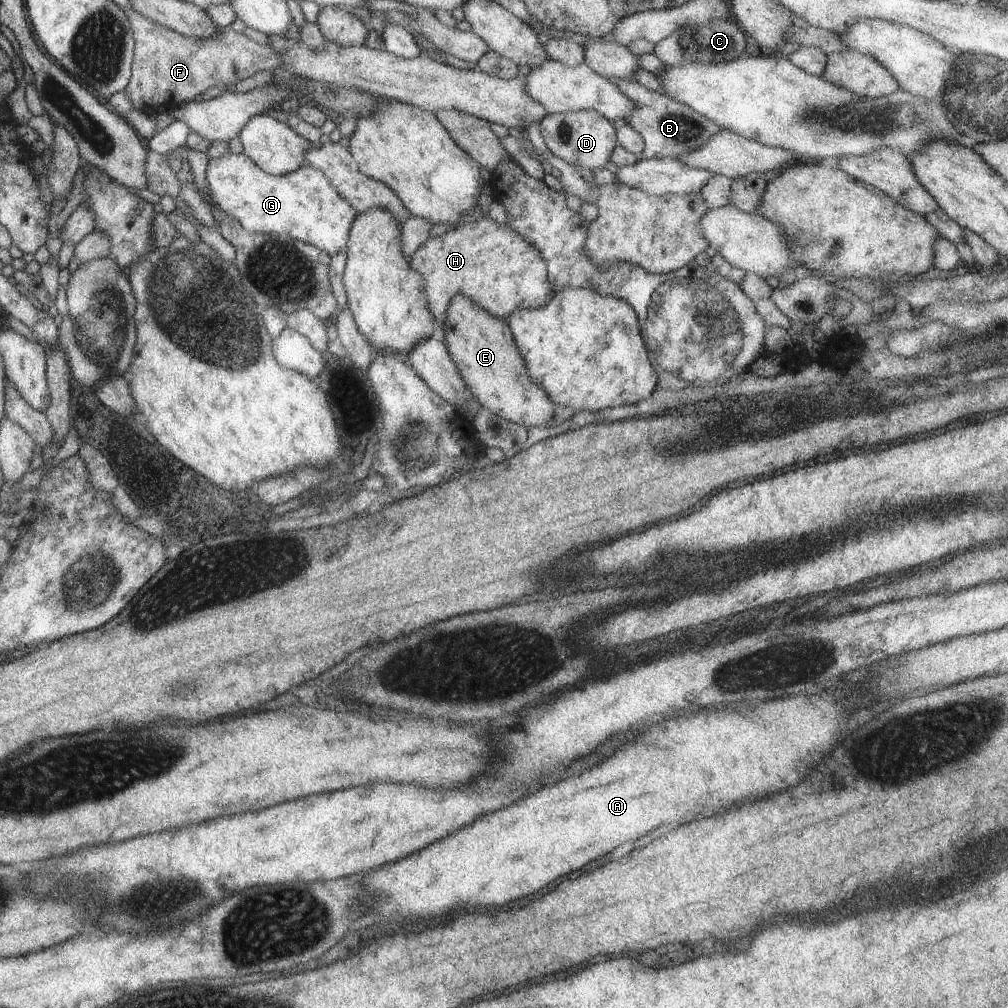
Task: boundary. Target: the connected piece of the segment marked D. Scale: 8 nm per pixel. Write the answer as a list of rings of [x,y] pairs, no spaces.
[[[578,110],[565,113],[546,115],[540,122],[540,132],[548,150],[565,160],[573,167],[605,170],[604,166],[610,161],[612,150],[618,145],[617,131],[610,120],[606,120],[596,110]]]

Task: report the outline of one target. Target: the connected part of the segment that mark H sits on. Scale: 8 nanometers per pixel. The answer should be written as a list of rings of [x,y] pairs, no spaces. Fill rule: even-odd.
[[[489,216],[458,225],[440,236],[429,237],[411,256],[409,262],[424,278],[424,294],[428,300],[428,308],[440,324],[446,320],[448,306],[456,294],[464,294],[466,298],[474,300],[492,316],[508,318],[518,308],[535,309],[547,305],[555,293],[554,286],[548,280],[547,264],[542,254],[534,246],[530,246],[518,232],[514,232],[514,228],[498,223]]]

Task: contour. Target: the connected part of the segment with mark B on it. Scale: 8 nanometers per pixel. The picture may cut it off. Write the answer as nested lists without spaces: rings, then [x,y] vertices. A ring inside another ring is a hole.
[[[618,79],[614,80],[613,83],[634,104],[634,110],[630,110],[630,114],[624,120],[642,135],[645,142],[643,156],[646,159],[654,159],[658,154],[662,157],[676,159],[678,156],[682,156],[684,152],[688,154],[692,150],[706,146],[708,140],[722,130],[716,122],[708,120],[706,116],[698,114],[696,110],[668,98],[665,94],[644,87],[636,79]]]

